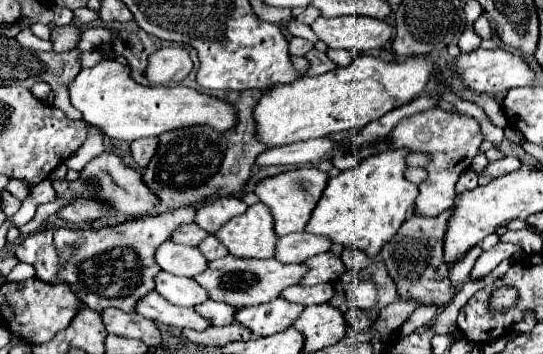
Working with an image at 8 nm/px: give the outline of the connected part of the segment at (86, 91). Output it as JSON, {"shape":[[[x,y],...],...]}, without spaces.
{"shape":[[[103,60],[93,68],[81,70],[67,88],[69,88],[71,104],[83,114],[85,122],[99,126],[103,134],[107,134],[109,138],[125,140],[125,142],[133,142],[145,136],[157,136],[163,134],[165,130],[175,130],[177,126],[193,126],[193,122],[211,124],[215,130],[229,130],[229,126],[233,126],[237,116],[233,114],[233,110],[229,110],[229,106],[225,106],[225,102],[217,102],[217,98],[199,94],[197,90],[187,86],[141,86],[133,82],[133,78],[129,76],[129,66],[123,66],[115,60]]]}

